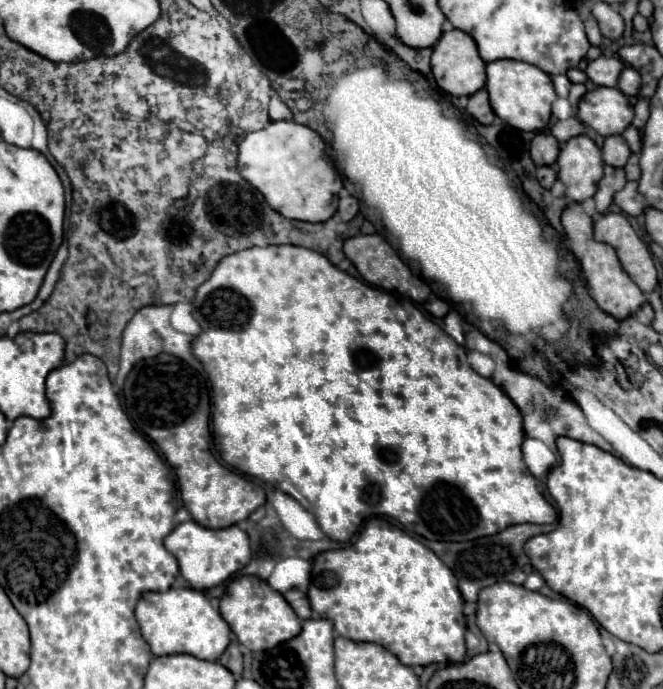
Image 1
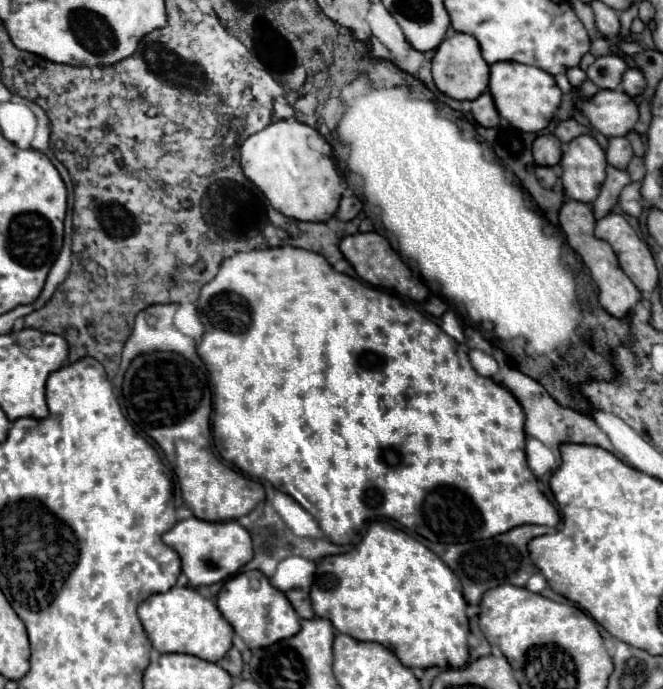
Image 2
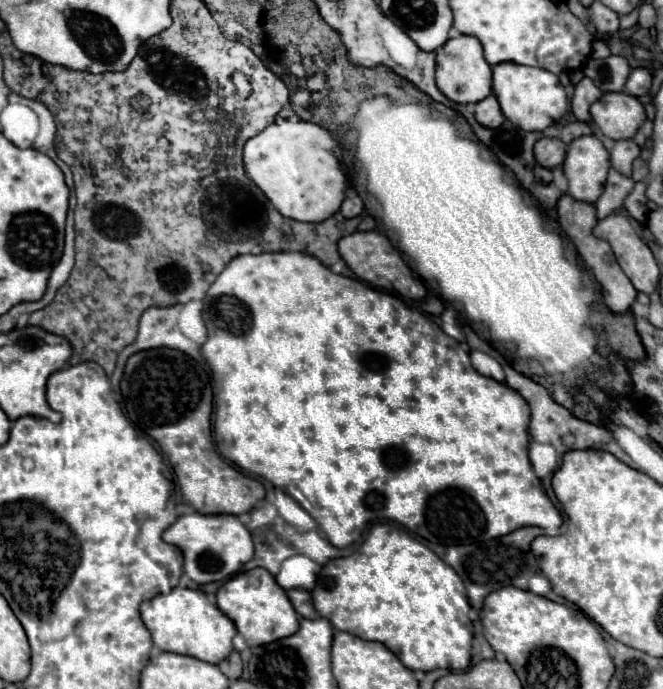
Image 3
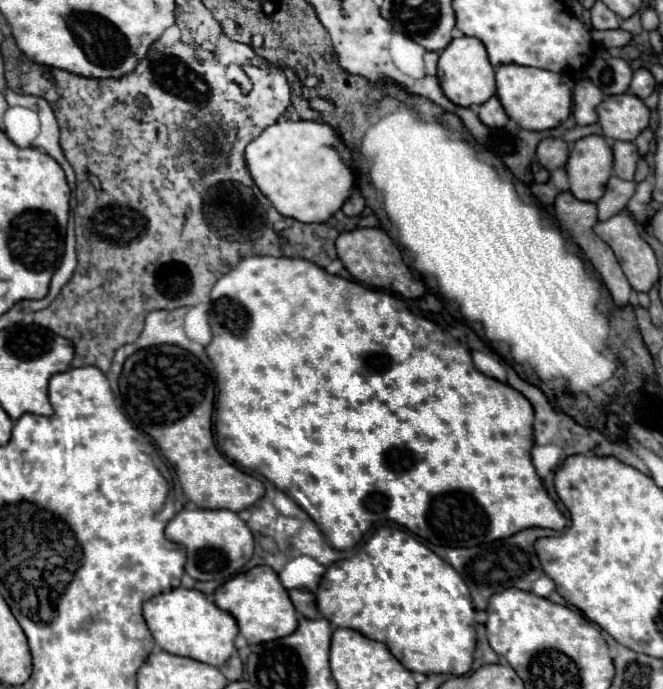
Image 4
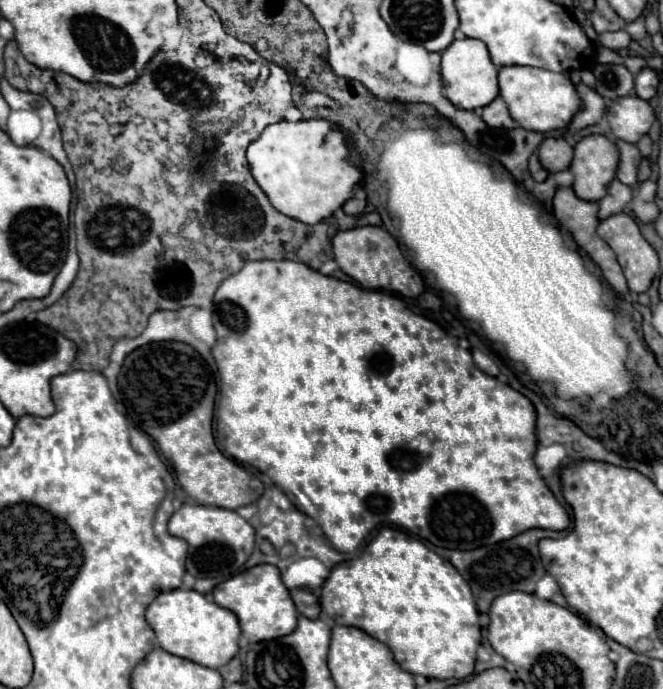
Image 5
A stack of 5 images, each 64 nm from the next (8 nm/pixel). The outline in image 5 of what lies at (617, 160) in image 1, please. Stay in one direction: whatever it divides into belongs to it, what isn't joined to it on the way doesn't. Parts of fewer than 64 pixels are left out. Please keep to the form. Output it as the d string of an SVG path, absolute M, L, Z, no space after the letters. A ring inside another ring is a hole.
M616 140L618 152L620 152L620 162L618 162L618 170L616 170L616 178L628 186L636 186L636 172L638 172L638 164L640 164L640 152L636 148L636 144L626 144L622 140Z

